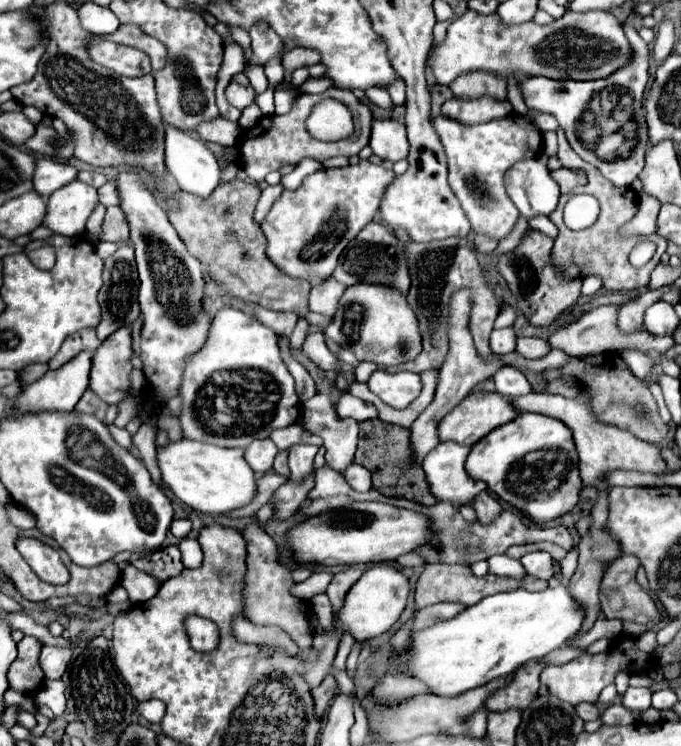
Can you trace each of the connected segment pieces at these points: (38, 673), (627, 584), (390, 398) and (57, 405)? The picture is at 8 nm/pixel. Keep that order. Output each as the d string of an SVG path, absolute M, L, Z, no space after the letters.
M25 636L19 644L17 644L17 658L11 664L9 672L7 672L7 680L9 680L9 688L17 690L31 696L35 692L41 690L43 686L43 670L39 666L39 652L41 652L41 642L33 636Z
M623 554L611 568L607 570L607 576L603 576L603 588L601 588L601 612L605 618L617 618L621 622L631 620L637 624L647 624L651 620L659 620L659 610L655 600L637 584L635 572L639 568L639 560L631 554Z
M377 370L371 374L367 386L385 404L389 404L393 408L405 408L419 396L421 378L419 378L419 374L407 372L407 370L397 372L397 374L387 374L383 370Z
M85 350L81 354L77 354L73 360L69 360L65 366L61 366L59 370L49 370L43 378L39 378L37 382L29 384L23 394L15 400L15 408L23 410L23 412L49 412L49 410L73 410L75 404L79 402L79 398L83 396L83 392L89 386L89 370L91 370L91 358L93 352Z

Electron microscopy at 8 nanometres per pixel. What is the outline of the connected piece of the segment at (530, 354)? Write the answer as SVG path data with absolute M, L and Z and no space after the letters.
M519 338L517 340L517 350L525 358L541 358L543 354L549 352L549 344L541 338Z

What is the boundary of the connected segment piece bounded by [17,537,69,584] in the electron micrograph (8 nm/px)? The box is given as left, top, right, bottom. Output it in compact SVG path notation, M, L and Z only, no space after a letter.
M19 537L17 548L41 580L51 584L65 584L69 580L67 566L61 562L59 552L49 544L43 544L33 538Z

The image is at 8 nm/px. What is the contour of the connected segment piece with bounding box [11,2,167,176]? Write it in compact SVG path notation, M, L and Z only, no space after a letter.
M67 2L47 6L47 20L51 22L51 40L41 68L31 82L11 88L13 98L19 104L35 106L47 116L61 118L75 134L75 158L91 166L115 166L165 176L165 126L161 124L153 76L127 78L95 64L85 50L85 42L95 36L81 28L77 8Z

